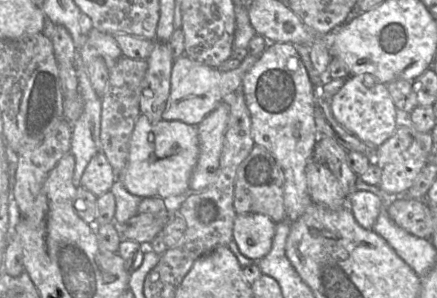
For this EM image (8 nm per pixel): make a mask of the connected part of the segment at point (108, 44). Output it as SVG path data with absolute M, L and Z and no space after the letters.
M92 30L88 35L86 35L86 40L78 52L82 63L86 67L94 58L102 57L110 70L118 59L123 56L122 50L115 38L110 33Z

